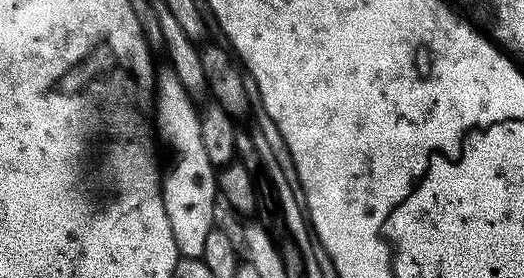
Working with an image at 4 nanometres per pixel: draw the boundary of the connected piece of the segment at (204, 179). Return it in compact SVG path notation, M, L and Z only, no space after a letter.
M170 67L162 68L156 75L156 125L158 135L170 157L167 171L160 179L160 194L165 215L170 225L169 238L174 239L173 246L179 256L188 259L201 259L204 253L204 241L208 233L215 230L214 199L217 200L217 174L206 152L202 139L201 120L197 108L190 103L190 93L176 77Z

